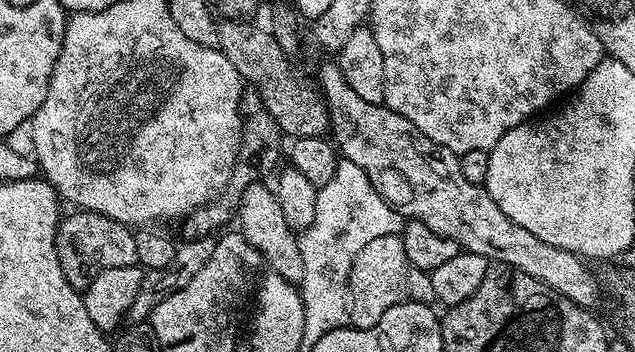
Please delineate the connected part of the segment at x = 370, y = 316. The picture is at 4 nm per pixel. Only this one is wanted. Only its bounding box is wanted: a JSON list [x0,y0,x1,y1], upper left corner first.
[347,234,407,330]

